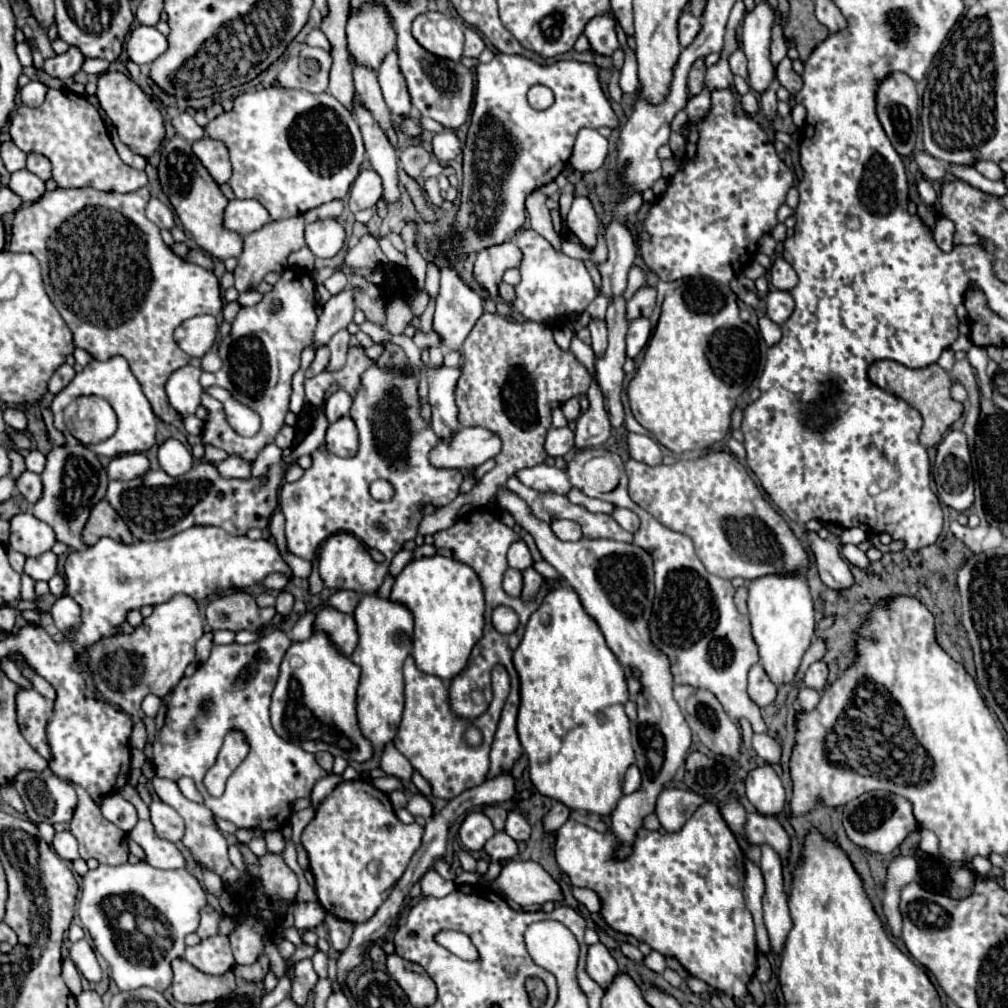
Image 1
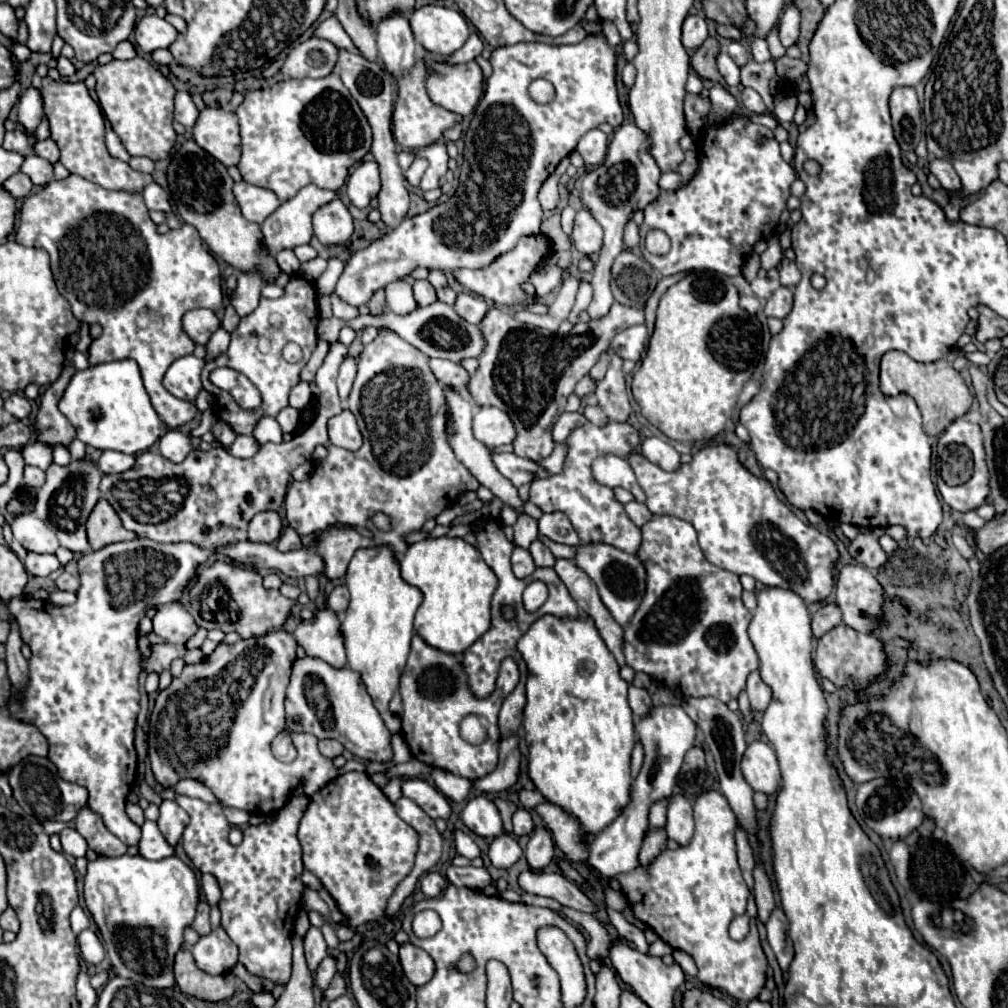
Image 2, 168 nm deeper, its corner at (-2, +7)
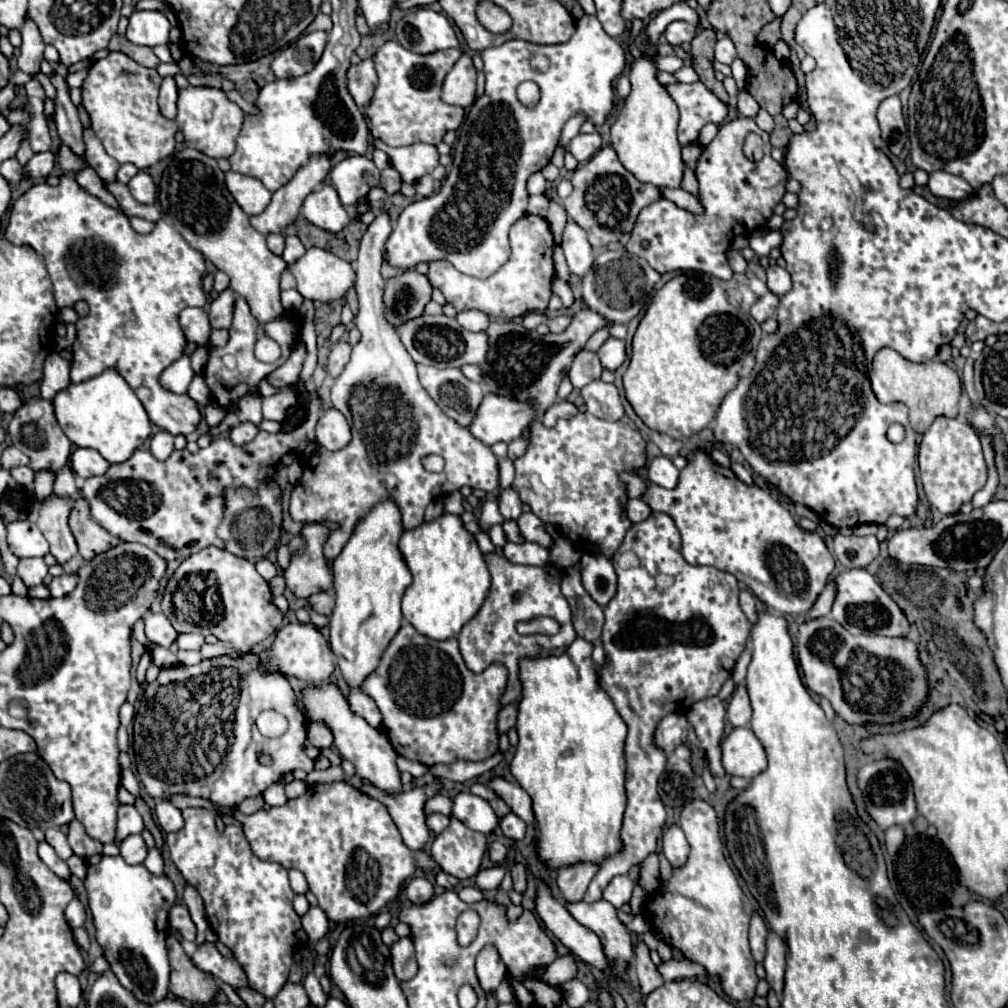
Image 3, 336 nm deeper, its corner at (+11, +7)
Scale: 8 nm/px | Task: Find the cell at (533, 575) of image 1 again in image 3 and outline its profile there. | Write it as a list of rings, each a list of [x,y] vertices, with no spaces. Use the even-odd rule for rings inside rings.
[[[510,520],[510,522],[504,522],[502,528],[504,528],[506,538],[508,538],[510,542],[516,542],[516,544],[522,544],[522,542],[524,542],[524,538],[522,538],[522,534],[520,534],[516,522],[512,522],[512,520]]]

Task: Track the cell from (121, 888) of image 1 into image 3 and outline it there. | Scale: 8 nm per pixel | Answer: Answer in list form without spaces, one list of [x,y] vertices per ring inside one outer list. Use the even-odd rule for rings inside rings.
[[[102,856],[98,864],[88,866],[88,874],[84,878],[84,888],[88,892],[88,906],[94,914],[96,940],[104,950],[104,956],[110,964],[110,970],[116,974],[120,984],[134,992],[138,1000],[146,1004],[154,1004],[168,994],[168,954],[166,954],[166,936],[168,936],[168,916],[176,902],[176,888],[168,876],[156,876],[148,872],[144,864],[130,866],[122,860],[122,856]]]

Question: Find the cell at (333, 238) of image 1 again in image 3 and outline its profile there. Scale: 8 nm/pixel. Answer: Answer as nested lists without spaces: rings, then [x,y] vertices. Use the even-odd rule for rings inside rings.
[[[322,186],[318,190],[314,190],[302,204],[302,212],[300,212],[310,224],[328,230],[328,232],[340,232],[348,222],[348,214],[342,208],[338,194],[334,192],[332,186]]]

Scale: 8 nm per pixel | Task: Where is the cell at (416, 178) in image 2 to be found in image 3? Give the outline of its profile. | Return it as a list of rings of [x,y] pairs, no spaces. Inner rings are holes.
[[[388,166],[386,170],[382,170],[380,186],[382,186],[388,194],[396,194],[396,192],[400,192],[400,186],[402,186],[400,172],[398,172],[396,168],[392,168],[392,166]]]

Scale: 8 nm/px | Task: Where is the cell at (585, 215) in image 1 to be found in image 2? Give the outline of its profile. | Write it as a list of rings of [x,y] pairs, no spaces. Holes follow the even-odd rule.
[[[585,208],[577,212],[573,234],[571,234],[571,242],[583,256],[593,256],[595,252],[601,250],[603,228],[591,216],[591,212],[587,212]]]

